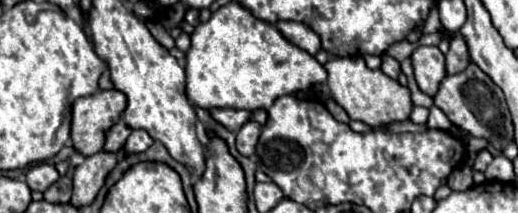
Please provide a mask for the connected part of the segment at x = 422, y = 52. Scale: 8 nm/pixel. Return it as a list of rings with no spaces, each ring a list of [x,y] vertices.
[[[421,45],[411,53],[411,65],[415,73],[415,81],[423,93],[433,97],[437,91],[437,83],[447,75],[445,57],[435,45]]]

